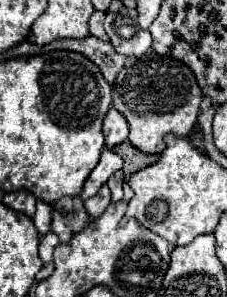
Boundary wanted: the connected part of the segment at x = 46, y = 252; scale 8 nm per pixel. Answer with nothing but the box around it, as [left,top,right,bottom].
[40,231,60,263]

